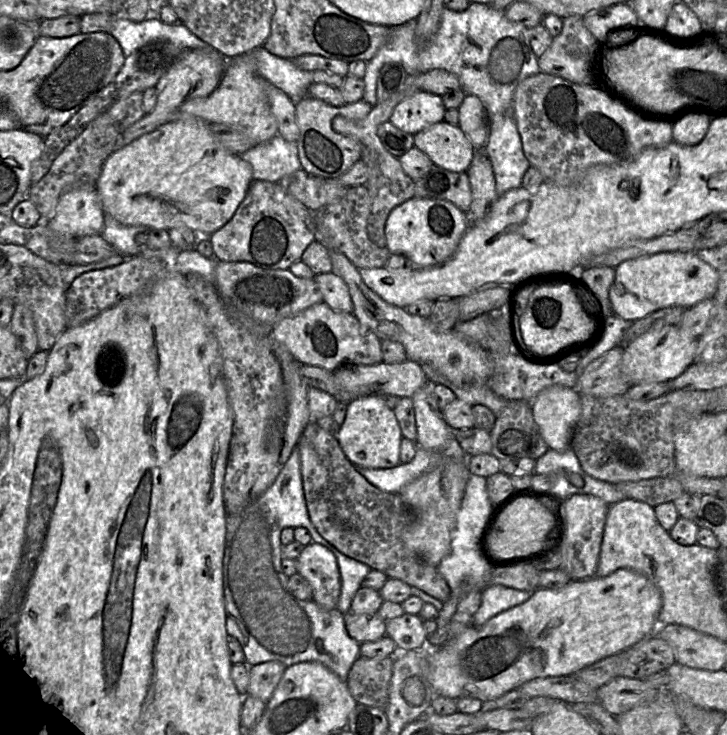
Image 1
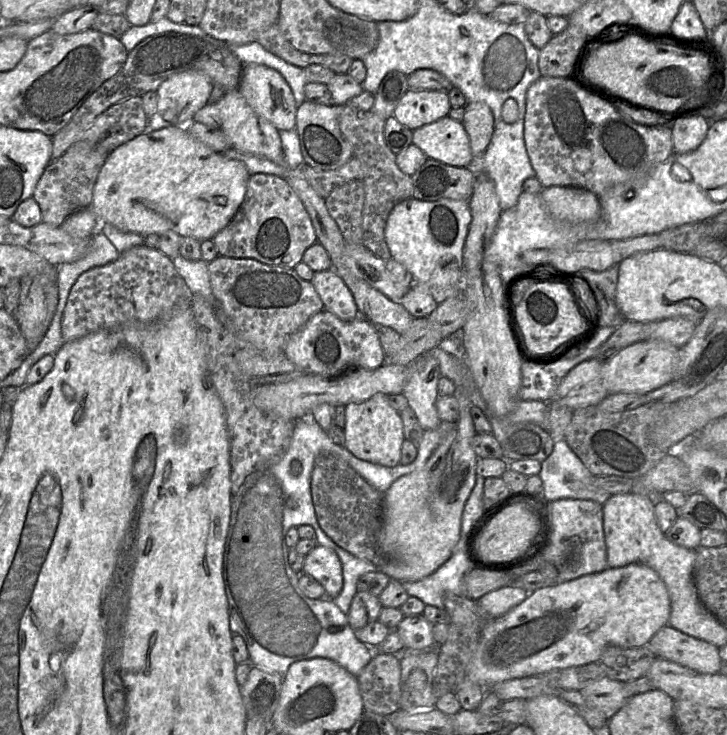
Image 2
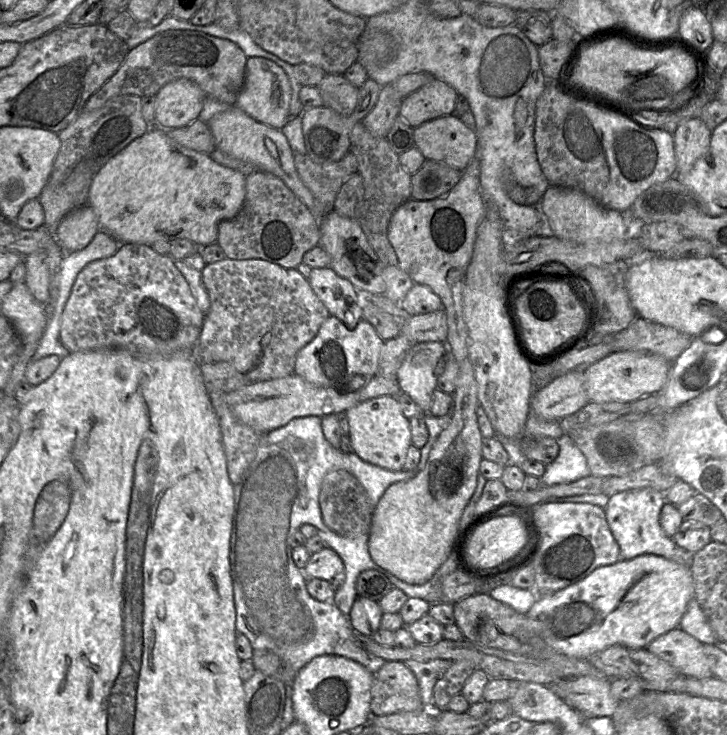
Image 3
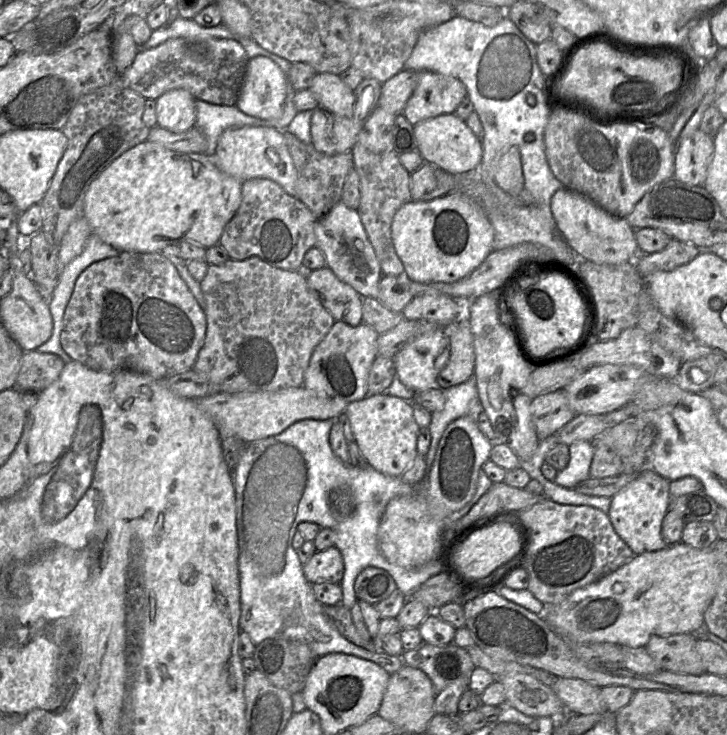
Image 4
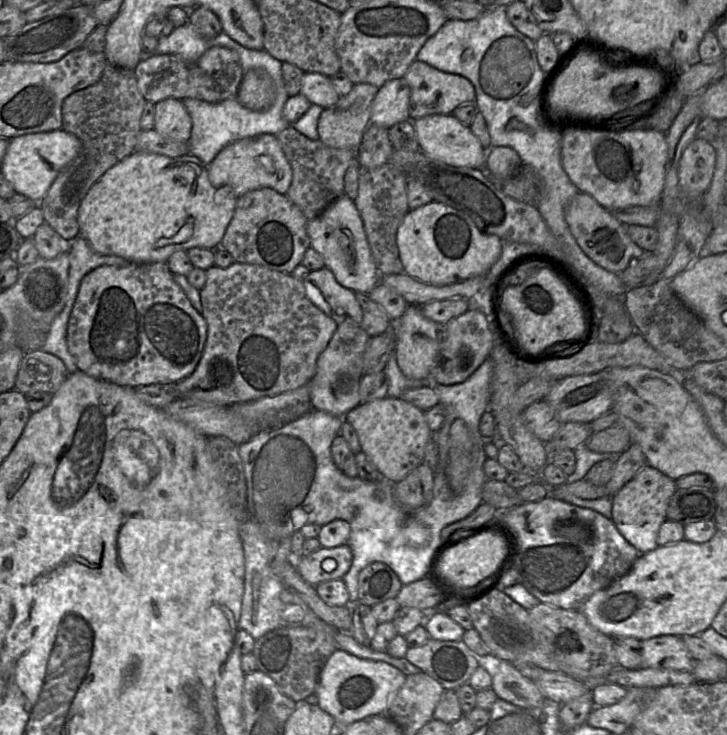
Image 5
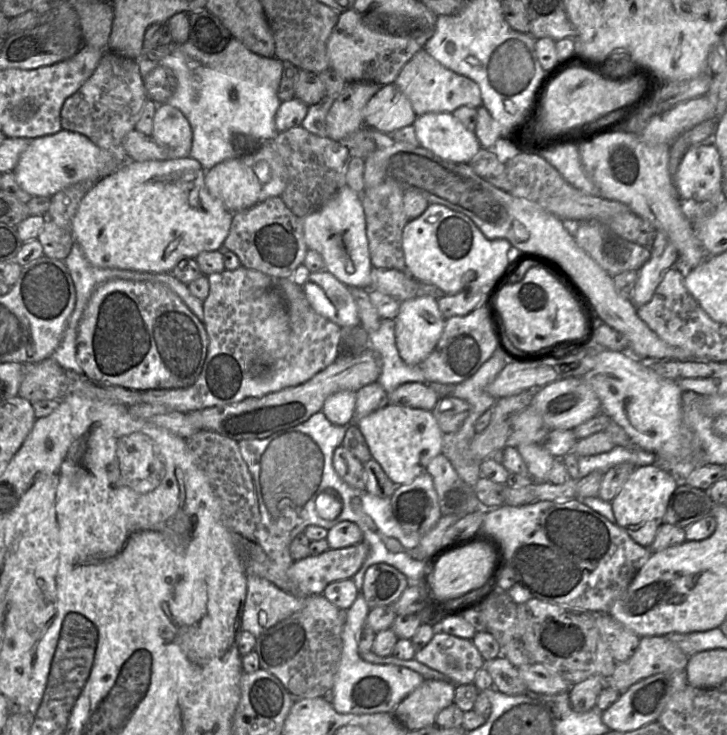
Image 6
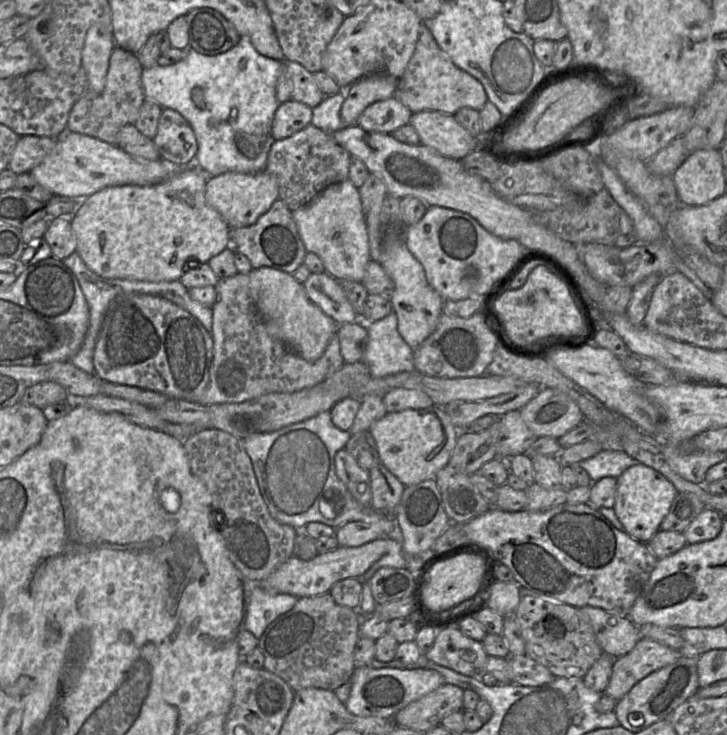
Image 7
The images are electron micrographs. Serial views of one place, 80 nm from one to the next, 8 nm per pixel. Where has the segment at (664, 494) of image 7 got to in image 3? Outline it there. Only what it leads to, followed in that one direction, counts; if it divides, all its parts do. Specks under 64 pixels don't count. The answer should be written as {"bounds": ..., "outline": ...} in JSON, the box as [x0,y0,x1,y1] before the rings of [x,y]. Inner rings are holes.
{"bounds":[605,488,692,566],"outline":[[[653,488],[631,489],[610,495],[605,515],[609,528],[619,545],[621,559],[654,554],[689,566],[692,554],[680,548],[661,527],[660,513],[665,503],[665,493]]]}

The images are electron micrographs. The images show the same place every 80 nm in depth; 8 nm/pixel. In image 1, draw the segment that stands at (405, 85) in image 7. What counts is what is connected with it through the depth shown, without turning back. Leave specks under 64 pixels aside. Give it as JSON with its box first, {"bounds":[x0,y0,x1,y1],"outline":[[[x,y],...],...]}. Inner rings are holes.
{"bounds":[389,90,445,135],"outline":[[[418,90],[395,106],[389,121],[401,131],[415,135],[442,121],[445,112],[440,95]]]}

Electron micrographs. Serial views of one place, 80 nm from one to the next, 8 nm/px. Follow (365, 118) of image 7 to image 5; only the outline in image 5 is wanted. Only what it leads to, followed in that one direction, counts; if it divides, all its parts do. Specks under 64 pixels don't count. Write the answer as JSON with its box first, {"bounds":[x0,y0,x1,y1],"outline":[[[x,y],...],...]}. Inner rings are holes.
{"bounds":[370,77,411,129],"outline":[[[404,77],[387,81],[372,102],[370,122],[390,129],[399,122],[410,120],[410,96],[411,89]]]}

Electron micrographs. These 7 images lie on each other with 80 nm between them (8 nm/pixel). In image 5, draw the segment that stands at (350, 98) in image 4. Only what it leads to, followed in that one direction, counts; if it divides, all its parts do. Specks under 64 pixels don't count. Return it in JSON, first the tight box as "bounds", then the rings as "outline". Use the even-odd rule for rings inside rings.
{"bounds":[300,72,340,108],"outline":[[[313,72],[304,73],[300,94],[305,96],[312,104],[323,108],[333,106],[340,99],[330,77]]]}

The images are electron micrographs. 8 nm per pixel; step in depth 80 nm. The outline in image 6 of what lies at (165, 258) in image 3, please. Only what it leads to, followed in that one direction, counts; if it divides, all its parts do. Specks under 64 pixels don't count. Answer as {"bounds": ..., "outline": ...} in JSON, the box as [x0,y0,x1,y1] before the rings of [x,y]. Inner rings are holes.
{"bounds":[76,279,208,391],"outline":[[[113,279],[99,285],[78,324],[76,358],[89,379],[136,391],[187,388],[200,375],[208,350],[204,324],[164,284]]]}

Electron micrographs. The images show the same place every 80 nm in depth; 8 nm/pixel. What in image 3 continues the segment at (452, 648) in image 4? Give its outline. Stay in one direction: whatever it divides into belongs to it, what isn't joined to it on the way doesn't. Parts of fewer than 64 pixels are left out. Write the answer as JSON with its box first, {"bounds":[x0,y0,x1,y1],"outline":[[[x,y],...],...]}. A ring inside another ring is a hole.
{"bounds":[403,659,453,709],"outline":[[[434,659],[429,661],[406,660],[403,663],[413,672],[417,679],[419,695],[424,708],[431,709],[434,685],[453,662]]]}

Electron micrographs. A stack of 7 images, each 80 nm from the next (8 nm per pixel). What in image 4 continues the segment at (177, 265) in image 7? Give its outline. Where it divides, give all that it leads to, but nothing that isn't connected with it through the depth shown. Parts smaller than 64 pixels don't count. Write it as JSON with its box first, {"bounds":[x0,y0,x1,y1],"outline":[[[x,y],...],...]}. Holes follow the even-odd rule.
{"bounds":[83,140,242,252],"outline":[[[148,140],[132,147],[116,158],[103,172],[90,184],[83,206],[83,216],[88,221],[92,233],[100,239],[119,250],[120,252],[161,252],[169,245],[179,245],[181,242],[197,244],[204,248],[218,245],[225,225],[233,218],[242,201],[242,182],[223,173],[214,163],[213,158],[205,153],[181,153],[170,150],[165,146]]]}

